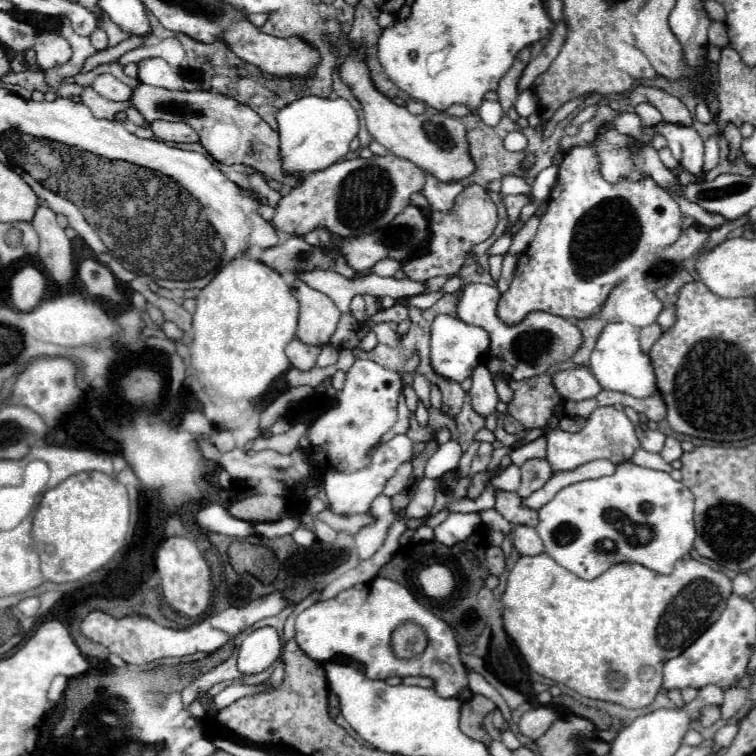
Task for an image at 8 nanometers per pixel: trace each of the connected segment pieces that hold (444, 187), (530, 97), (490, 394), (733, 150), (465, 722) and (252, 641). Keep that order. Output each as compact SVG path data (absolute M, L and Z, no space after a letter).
M426 175L426 185L422 189L422 193L426 195L426 199L430 201L432 209L438 211L450 211L456 195L464 189L462 183L452 181L452 183L442 183L438 181L434 175Z
M522 91L522 93L518 95L514 107L516 107L516 111L518 111L520 117L528 117L528 115L536 113L536 111L538 111L538 103L536 103L534 93L532 93L532 91Z
M478 365L472 373L472 389L468 391L470 399L472 399L472 409L482 415L488 417L490 413L494 413L496 403L498 403L498 395L494 389L494 381L490 371L486 369L486 365Z
M726 123L724 127L724 137L730 143L730 159L738 159L740 157L740 129L734 123Z
M474 695L468 701L464 701L462 705L462 717L460 717L460 727L464 729L466 735L470 735L472 739L480 739L486 745L490 745L490 735L480 727L484 717L494 711L496 705L482 695Z
M260 627L246 635L238 655L238 669L242 675L262 673L282 651L282 639L274 627Z

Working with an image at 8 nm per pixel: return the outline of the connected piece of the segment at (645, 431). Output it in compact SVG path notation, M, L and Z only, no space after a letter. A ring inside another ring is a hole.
M636 427L636 433L638 433L638 439L642 443L642 449L652 451L652 453L660 453L664 449L664 441L666 441L664 433L652 431L648 427Z

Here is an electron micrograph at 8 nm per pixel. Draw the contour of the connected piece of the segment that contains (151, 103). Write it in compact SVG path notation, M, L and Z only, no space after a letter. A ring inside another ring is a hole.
M140 83L136 89L132 89L130 105L138 109L148 123L154 119L188 123L200 135L202 147L220 163L250 165L252 169L288 187L298 187L302 183L302 177L298 173L288 173L282 167L278 133L270 129L270 125L262 121L256 111L232 97L214 91L170 91Z

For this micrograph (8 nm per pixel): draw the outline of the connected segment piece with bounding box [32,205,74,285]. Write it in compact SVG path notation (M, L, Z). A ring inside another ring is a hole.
M44 205L36 209L32 219L36 233L40 235L40 251L38 257L46 265L48 273L60 283L68 285L74 275L72 263L72 243L66 237L64 229L56 221L56 213Z

